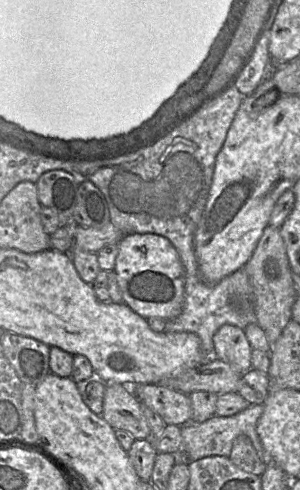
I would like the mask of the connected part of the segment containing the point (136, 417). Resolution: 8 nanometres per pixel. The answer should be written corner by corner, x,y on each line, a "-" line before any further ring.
105,383
101,417
114,429
125,430
135,439
147,439
151,434
142,403
129,386

